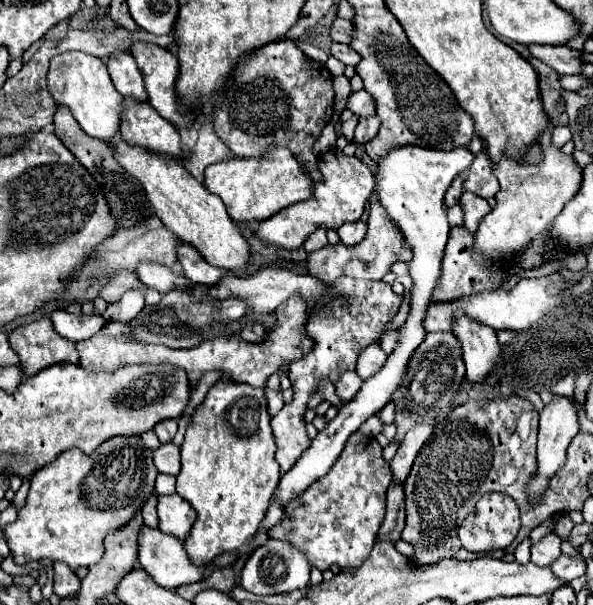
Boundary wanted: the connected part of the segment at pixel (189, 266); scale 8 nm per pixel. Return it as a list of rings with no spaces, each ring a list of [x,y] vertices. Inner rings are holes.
[[[178,243],[178,261],[180,261],[182,271],[188,279],[198,281],[198,283],[206,283],[206,285],[220,281],[228,273],[226,269],[216,269],[216,267],[208,265],[200,257],[200,253],[196,253],[196,249],[192,249],[190,245],[184,245],[184,243]]]

